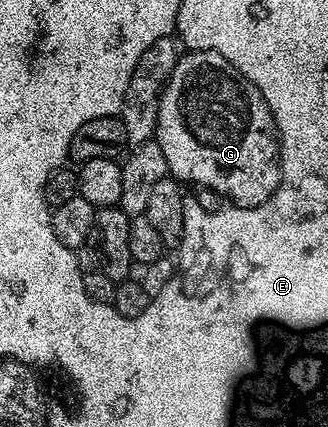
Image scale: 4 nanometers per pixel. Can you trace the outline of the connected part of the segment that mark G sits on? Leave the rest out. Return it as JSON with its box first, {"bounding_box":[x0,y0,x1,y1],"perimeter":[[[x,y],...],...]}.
{"bounding_box":[155,50,281,207],"perimeter":[[[186,50],[178,58],[171,77],[165,82],[165,88],[159,101],[159,117],[157,118],[157,134],[155,141],[163,149],[163,157],[167,157],[169,175],[182,184],[198,183],[201,187],[210,187],[217,195],[226,195],[230,204],[238,207],[258,207],[269,200],[277,191],[281,183],[281,141],[277,134],[277,126],[273,120],[271,109],[267,101],[261,95],[261,91],[255,84],[244,79],[241,74],[223,57],[215,51],[190,51]]]}

